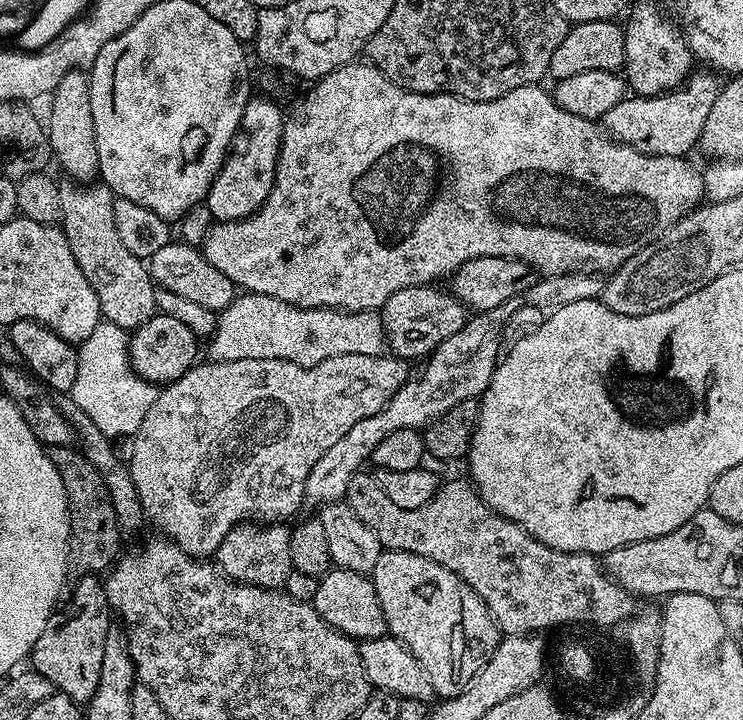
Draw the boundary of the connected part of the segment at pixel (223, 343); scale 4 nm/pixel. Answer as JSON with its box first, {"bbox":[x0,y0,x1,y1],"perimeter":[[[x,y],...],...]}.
{"bbox":[208,292,386,368],"perimeter":[[[244,292],[219,313],[216,331],[210,337],[212,345],[208,348],[208,356],[213,360],[241,360],[242,358],[278,358],[286,362],[301,364],[303,368],[313,368],[318,362],[326,362],[326,358],[334,358],[342,354],[370,354],[379,356],[385,351],[386,337],[379,315],[370,312],[341,312],[334,308],[299,308],[293,304],[282,302],[278,298],[270,298],[266,294]]]}

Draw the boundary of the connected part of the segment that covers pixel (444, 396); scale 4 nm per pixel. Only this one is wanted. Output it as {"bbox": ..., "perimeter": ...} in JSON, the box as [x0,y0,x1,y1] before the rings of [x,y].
{"bbox":[304,272,605,510],"perimeter":[[[586,272],[544,276],[526,289],[523,296],[510,298],[510,302],[502,302],[502,306],[494,306],[494,310],[489,312],[475,313],[464,328],[454,334],[454,338],[446,338],[446,342],[436,347],[425,363],[429,364],[417,376],[416,373],[409,375],[403,388],[390,398],[390,402],[386,402],[382,411],[350,426],[350,430],[346,430],[346,434],[342,434],[342,438],[338,438],[338,442],[334,442],[334,446],[330,446],[330,450],[326,450],[322,458],[318,458],[318,462],[314,462],[314,470],[310,470],[304,487],[304,504],[316,510],[326,504],[343,501],[347,497],[350,482],[365,467],[364,463],[367,465],[371,461],[372,451],[378,446],[378,442],[382,442],[382,438],[394,434],[394,430],[423,430],[433,420],[446,414],[450,406],[483,396],[502,356],[500,331],[524,302],[533,304],[536,308],[555,310],[570,306],[570,302],[597,299],[603,293],[604,285],[605,281],[599,275]]]}

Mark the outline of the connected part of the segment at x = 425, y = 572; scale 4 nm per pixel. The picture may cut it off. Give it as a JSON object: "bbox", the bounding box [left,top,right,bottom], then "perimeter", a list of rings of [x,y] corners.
{"bbox":[370,551,502,698],"perimeter":[[[381,551],[370,579],[378,594],[378,602],[382,602],[382,614],[386,614],[389,633],[405,644],[418,662],[422,662],[422,670],[430,674],[430,686],[434,686],[436,696],[447,698],[459,694],[474,678],[474,674],[478,674],[490,654],[494,654],[502,639],[502,633],[482,598],[478,598],[476,591],[466,586],[458,574],[438,566],[438,562],[430,562],[430,558],[409,552]]]}

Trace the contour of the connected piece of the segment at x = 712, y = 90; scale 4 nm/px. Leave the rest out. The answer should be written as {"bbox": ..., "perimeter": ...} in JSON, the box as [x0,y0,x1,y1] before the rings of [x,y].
{"bbox":[606,70,722,157],"perimeter":[[[696,70],[693,71],[692,75],[680,85],[679,88],[675,88],[672,92],[666,92],[663,96],[638,96],[635,94],[629,95],[622,102],[618,102],[618,106],[614,106],[614,110],[610,110],[606,117],[606,128],[610,133],[613,140],[620,141],[621,144],[628,144],[636,152],[645,152],[651,156],[682,156],[687,157],[689,155],[688,151],[693,147],[694,149],[699,145],[700,135],[702,134],[702,126],[706,126],[706,118],[710,115],[710,110],[714,106],[714,98],[718,98],[720,89],[722,87],[721,81],[716,81],[717,77],[713,75],[711,71],[708,70]]]}

